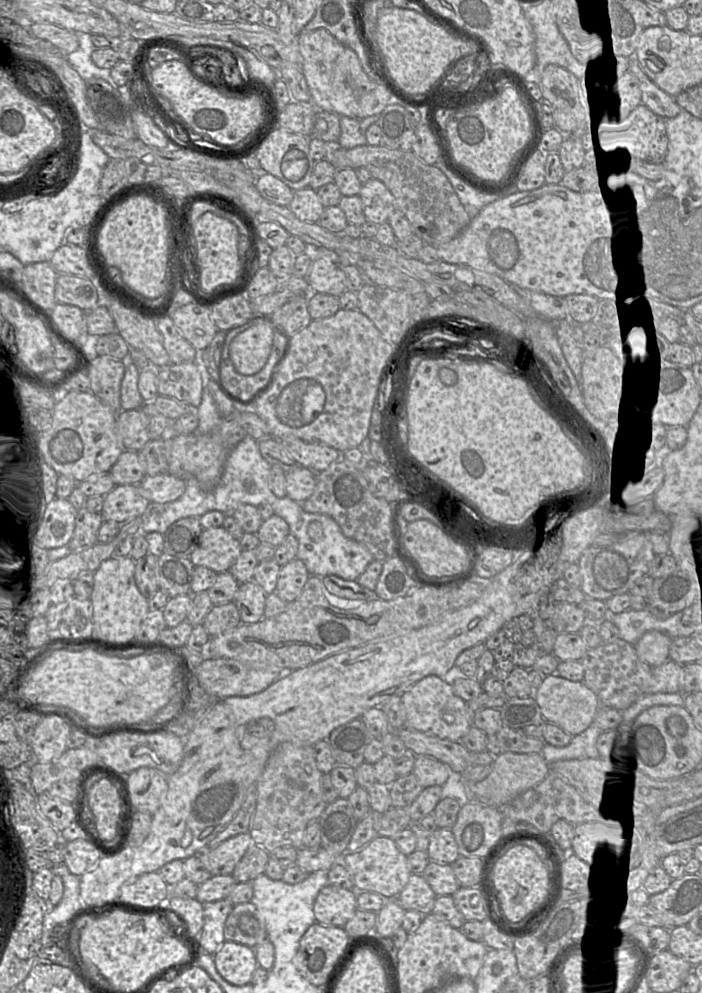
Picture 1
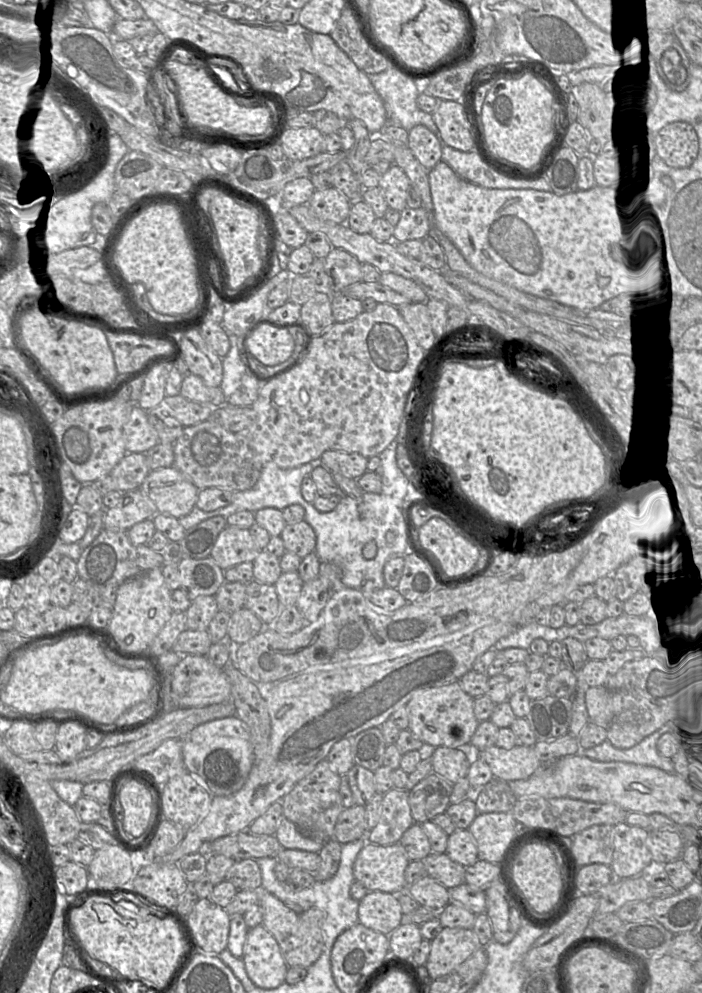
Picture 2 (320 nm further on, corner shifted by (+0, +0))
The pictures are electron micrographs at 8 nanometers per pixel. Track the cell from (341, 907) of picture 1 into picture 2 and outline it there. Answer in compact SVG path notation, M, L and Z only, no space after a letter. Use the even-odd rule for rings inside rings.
M368 892L358 906L358 920L363 926L390 935L401 925L403 912L396 894Z

